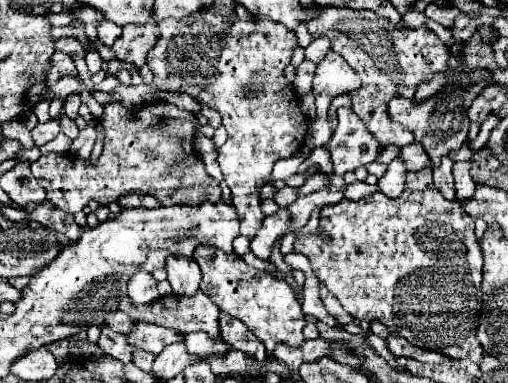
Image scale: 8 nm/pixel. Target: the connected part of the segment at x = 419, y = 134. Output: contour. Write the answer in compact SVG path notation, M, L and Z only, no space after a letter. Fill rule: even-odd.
M478 82L472 86L472 90L470 88L468 90L446 88L446 90L442 90L442 94L436 94L434 98L430 98L422 104L412 104L408 98L398 96L398 98L390 100L388 116L392 122L398 122L406 130L410 130L414 134L414 140L418 144L422 144L422 148L430 156L432 166L438 166L442 156L450 154L452 150L458 150L464 144L464 140L468 136L468 126L470 126L470 120L466 118L466 110L468 110L470 102L474 100L474 96L478 96L486 84L488 82Z

